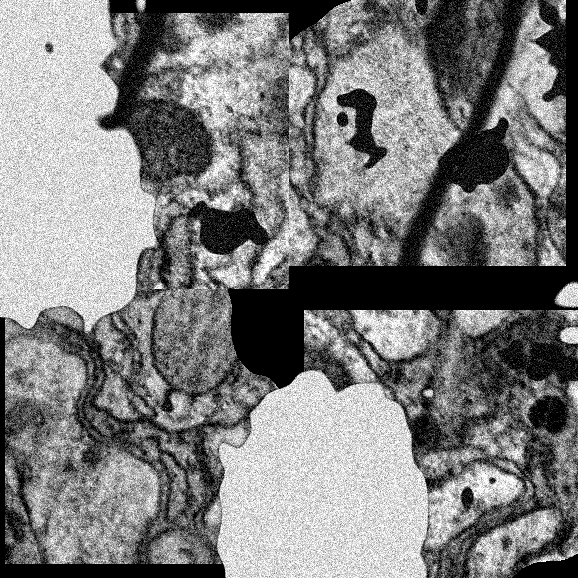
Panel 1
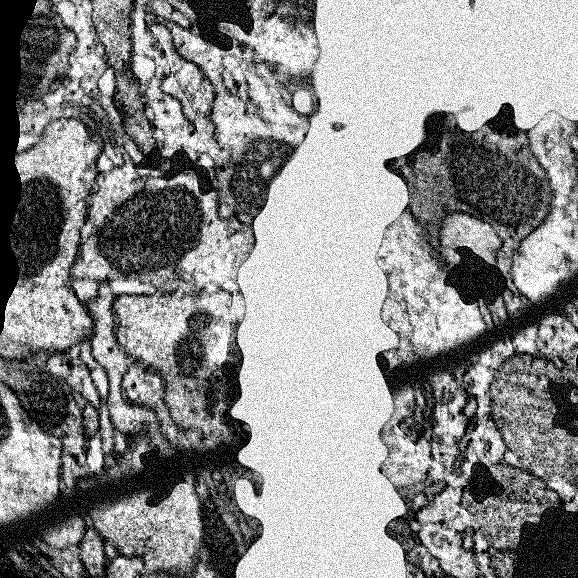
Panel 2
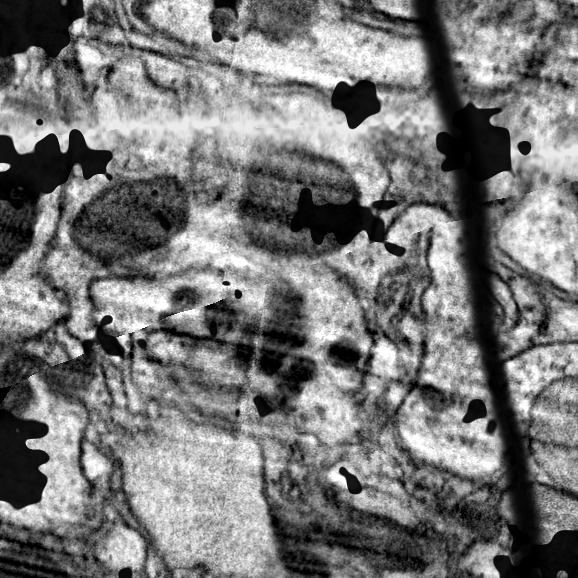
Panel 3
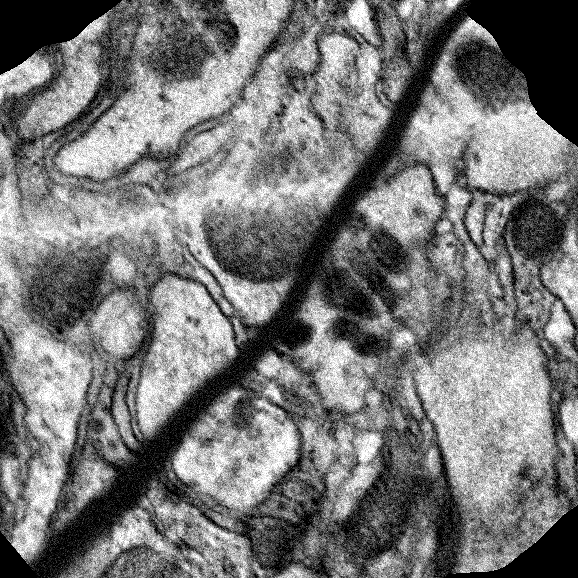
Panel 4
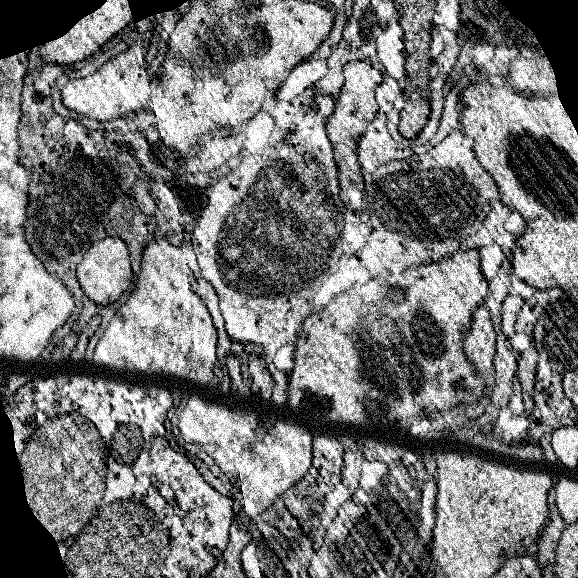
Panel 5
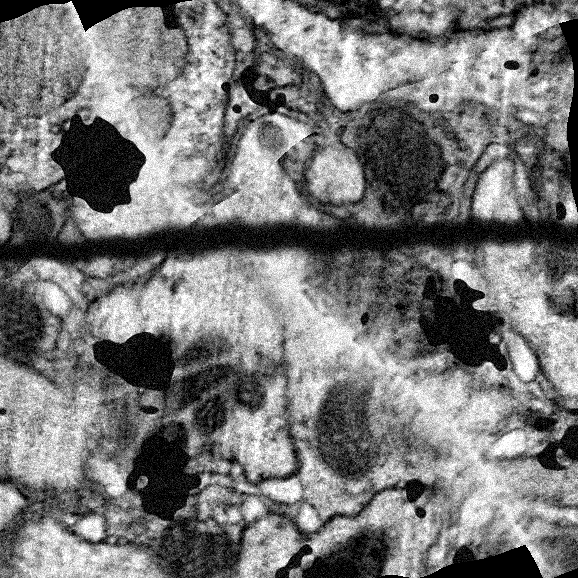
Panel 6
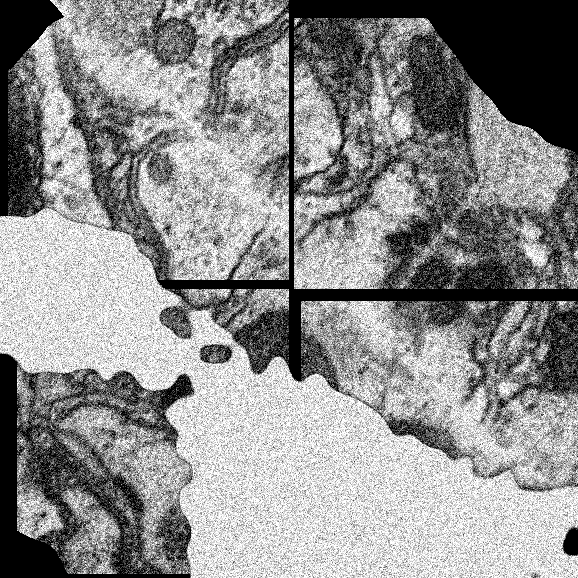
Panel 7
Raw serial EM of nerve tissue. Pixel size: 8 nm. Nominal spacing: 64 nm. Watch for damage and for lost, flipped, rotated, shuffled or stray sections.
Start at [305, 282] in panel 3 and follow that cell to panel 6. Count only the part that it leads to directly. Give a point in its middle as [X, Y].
[236, 405]

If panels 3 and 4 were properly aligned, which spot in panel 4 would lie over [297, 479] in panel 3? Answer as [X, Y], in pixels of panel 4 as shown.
[402, 428]

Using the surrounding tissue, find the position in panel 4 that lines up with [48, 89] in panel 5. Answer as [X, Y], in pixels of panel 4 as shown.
[43, 158]

